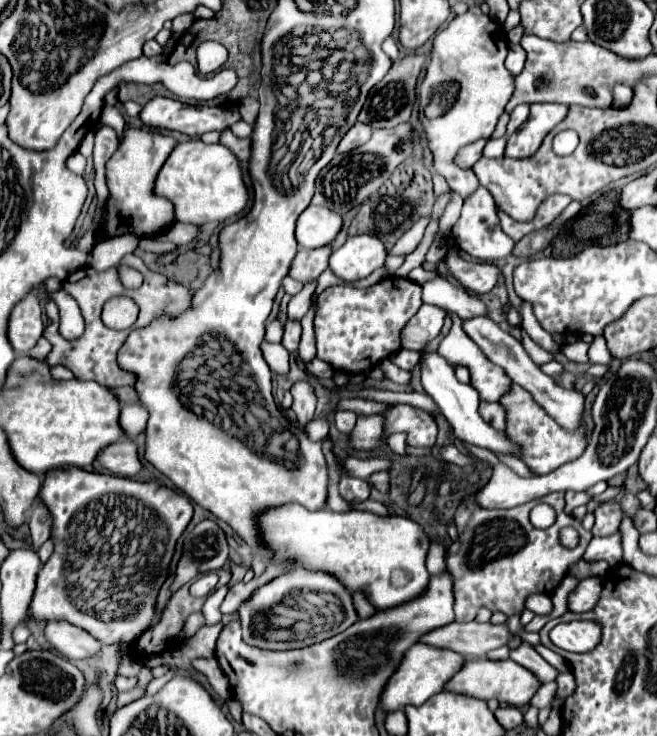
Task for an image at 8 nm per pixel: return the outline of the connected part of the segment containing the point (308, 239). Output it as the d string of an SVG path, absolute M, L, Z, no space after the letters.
M307 206L297 220L295 240L299 248L321 248L323 244L331 244L341 230L341 216L321 206Z

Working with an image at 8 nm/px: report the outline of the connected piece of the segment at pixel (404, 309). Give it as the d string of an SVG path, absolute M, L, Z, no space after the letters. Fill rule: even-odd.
M387 276L369 288L331 286L317 298L315 312L315 340L317 358L347 374L365 374L383 358L399 352L401 330L421 308L419 284Z

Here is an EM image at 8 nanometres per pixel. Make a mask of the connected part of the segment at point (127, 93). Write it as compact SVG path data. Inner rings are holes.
M121 84L119 86L119 100L121 102L127 102L127 100L135 100L137 104L145 104L149 98L153 98L155 94L161 94L161 96L173 96L167 88L163 88L161 84L155 84L155 86L143 86L143 84Z

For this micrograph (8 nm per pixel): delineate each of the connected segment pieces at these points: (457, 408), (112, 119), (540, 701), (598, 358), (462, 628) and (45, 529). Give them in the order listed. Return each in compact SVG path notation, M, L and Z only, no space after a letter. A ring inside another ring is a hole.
M421 350L419 354L421 354L419 364L421 364L423 390L437 402L437 406L441 408L441 412L447 418L449 426L453 428L453 434L459 440L465 440L465 442L475 444L475 446L481 446L481 448L487 448L487 450L493 450L493 452L503 452L503 454L509 454L509 456L519 456L519 448L507 440L505 432L495 432L479 416L479 412L477 412L477 408L479 408L477 390L473 386L461 384L455 376L455 368L437 350Z
M105 106L102 110L100 119L103 123L115 129L117 132L119 142L123 140L123 130L125 130L125 118L120 109L116 106Z
M555 682L541 684L539 690L535 692L535 696L531 698L531 706L537 706L537 708L549 708L549 706L553 706L555 704L555 690L557 690Z
M595 338L589 348L589 362L591 364L609 364L611 354L605 346L605 338Z
M451 622L445 628L435 628L435 632L427 632L427 636L423 636L423 640L419 642L459 652L467 660L485 658L487 652L507 644L507 626L493 626L489 622Z
M35 502L35 508L31 512L29 528L31 528L31 538L33 538L33 548L39 550L39 546L49 538L51 534L51 514L43 502Z

